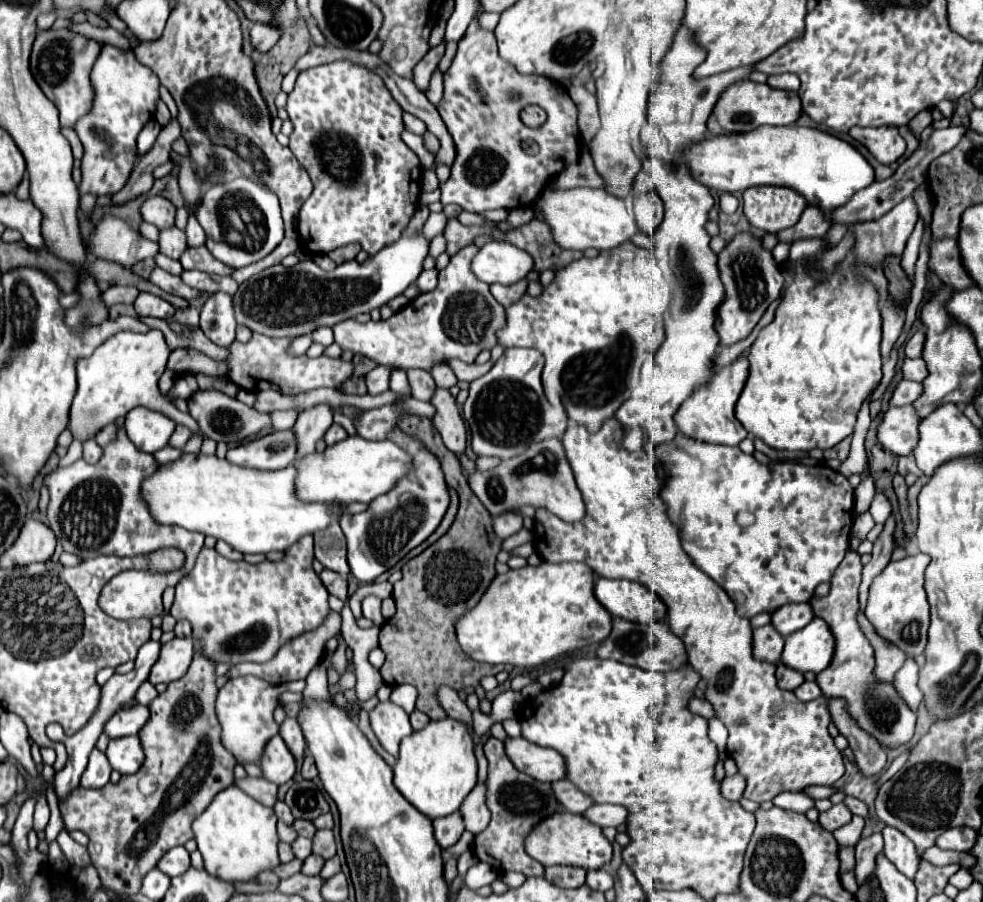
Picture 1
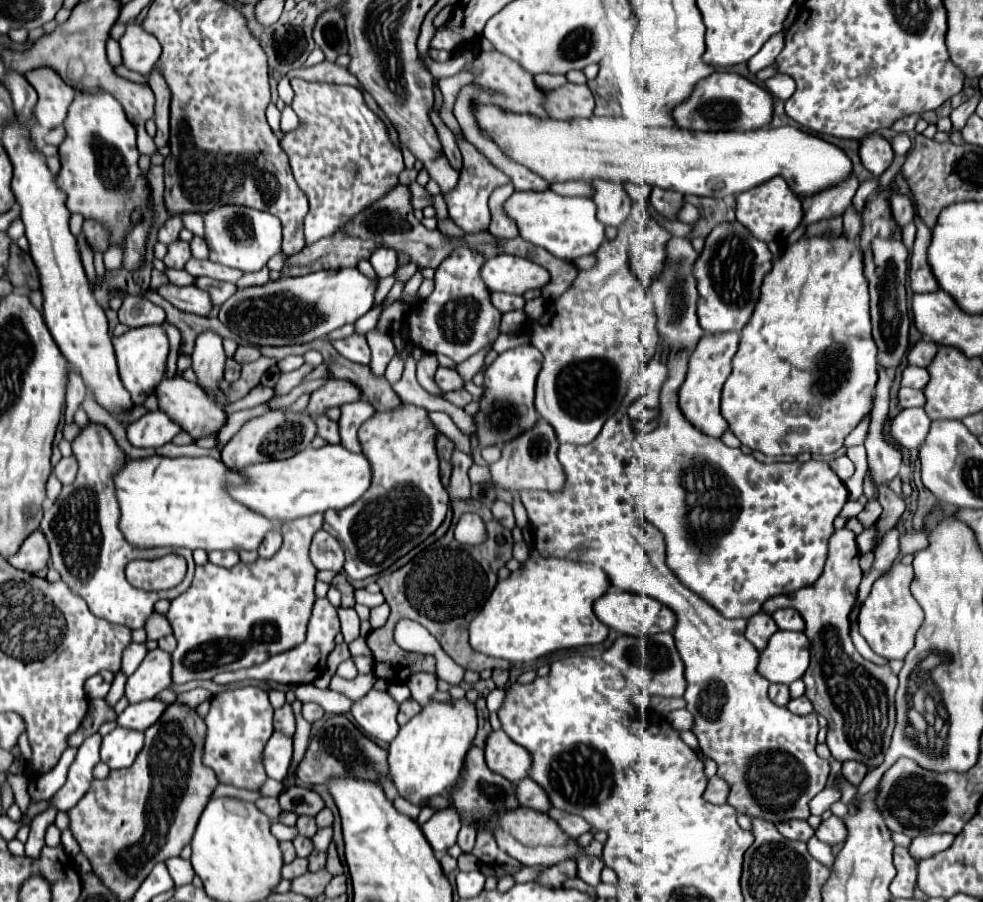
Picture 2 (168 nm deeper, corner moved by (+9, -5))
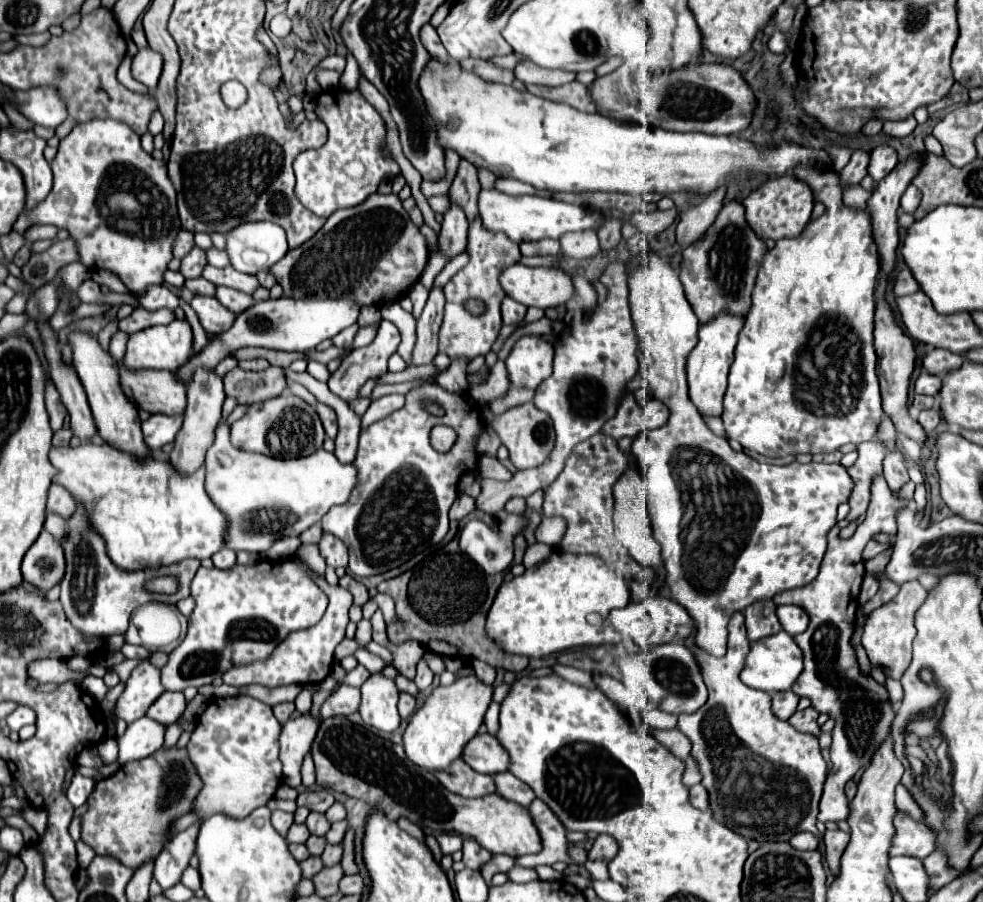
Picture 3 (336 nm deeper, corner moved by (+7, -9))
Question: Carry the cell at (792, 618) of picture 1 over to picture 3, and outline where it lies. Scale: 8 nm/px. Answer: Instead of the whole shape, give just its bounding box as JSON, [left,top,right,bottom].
[777,606,809,636]

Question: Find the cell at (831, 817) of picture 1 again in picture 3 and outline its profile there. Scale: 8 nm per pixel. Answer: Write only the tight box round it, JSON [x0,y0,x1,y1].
[823,830,849,876]

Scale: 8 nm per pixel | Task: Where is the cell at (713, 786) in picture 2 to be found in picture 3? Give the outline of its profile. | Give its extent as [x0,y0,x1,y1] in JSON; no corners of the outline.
[691,784,709,810]

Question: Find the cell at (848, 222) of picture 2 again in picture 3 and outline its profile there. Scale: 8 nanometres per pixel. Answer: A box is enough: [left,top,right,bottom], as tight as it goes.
[843,186,869,210]

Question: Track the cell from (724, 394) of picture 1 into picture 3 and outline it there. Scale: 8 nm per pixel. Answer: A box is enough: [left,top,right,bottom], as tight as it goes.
[687,314,743,416]

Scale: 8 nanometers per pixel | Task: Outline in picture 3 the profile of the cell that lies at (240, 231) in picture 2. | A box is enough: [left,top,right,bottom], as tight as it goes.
[225,222,287,274]

